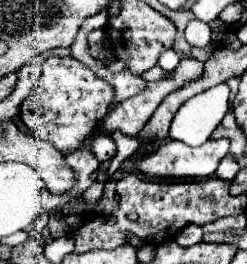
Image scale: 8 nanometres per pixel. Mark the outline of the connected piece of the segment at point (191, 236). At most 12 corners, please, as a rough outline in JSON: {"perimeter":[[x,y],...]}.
{"perimeter":[[188,225],[176,237],[182,247],[202,241],[202,227]]}

